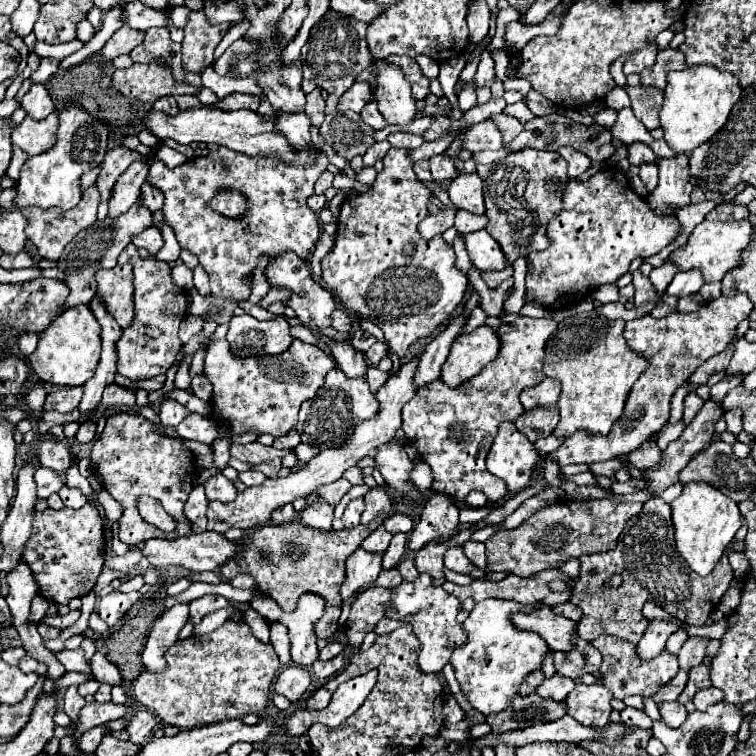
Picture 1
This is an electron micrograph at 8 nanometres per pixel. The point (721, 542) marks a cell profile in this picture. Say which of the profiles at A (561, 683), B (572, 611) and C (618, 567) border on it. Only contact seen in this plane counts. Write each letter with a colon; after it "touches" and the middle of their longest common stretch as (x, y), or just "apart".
A: apart
B: apart
C: touches (681, 554)

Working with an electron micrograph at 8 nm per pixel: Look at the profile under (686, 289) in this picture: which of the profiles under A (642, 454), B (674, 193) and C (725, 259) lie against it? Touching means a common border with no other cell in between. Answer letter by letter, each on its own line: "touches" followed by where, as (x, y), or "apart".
A: apart
B: apart
C: touches (695, 269)

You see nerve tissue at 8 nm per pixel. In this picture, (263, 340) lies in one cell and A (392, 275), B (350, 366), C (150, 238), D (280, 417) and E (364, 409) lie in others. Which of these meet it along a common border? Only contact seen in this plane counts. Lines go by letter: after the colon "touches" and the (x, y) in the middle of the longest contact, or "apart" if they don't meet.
A: apart
B: apart
C: apart
D: touches (254, 356)
E: apart

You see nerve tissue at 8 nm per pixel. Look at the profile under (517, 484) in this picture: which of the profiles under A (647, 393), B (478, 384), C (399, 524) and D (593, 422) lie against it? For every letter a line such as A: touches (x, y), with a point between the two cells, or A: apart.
A: touches (534, 467)
B: touches (489, 450)
C: apart
D: apart

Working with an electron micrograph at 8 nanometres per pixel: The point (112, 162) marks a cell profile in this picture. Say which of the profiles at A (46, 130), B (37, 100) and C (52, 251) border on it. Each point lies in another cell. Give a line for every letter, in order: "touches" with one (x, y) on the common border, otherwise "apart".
A: apart
B: apart
C: touches (98, 192)

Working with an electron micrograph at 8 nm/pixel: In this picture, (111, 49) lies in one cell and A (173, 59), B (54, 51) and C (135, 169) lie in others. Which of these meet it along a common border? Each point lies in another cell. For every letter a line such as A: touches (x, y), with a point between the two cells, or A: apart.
A: touches (138, 44)
B: apart
C: apart

